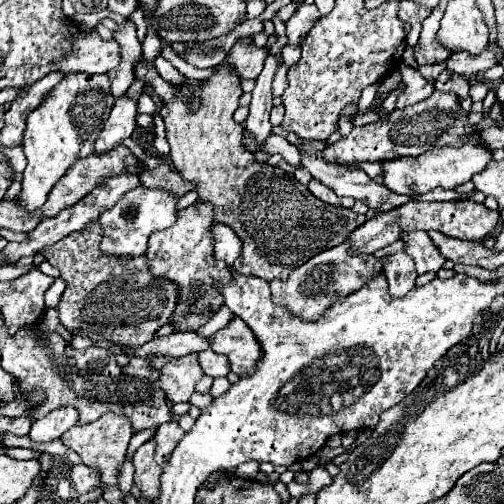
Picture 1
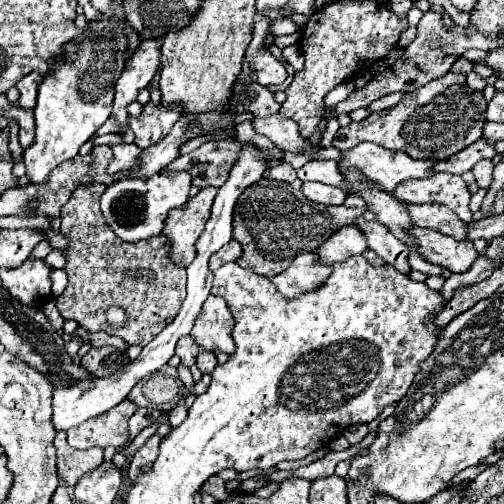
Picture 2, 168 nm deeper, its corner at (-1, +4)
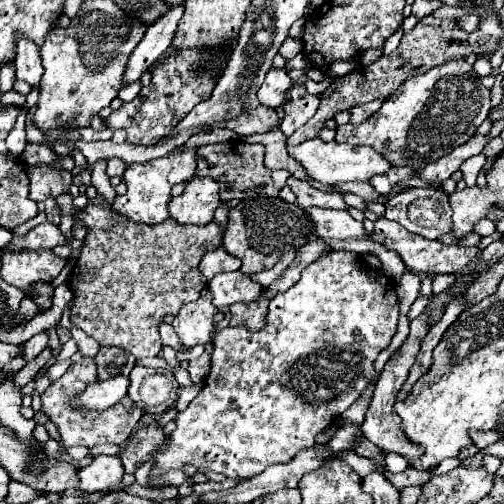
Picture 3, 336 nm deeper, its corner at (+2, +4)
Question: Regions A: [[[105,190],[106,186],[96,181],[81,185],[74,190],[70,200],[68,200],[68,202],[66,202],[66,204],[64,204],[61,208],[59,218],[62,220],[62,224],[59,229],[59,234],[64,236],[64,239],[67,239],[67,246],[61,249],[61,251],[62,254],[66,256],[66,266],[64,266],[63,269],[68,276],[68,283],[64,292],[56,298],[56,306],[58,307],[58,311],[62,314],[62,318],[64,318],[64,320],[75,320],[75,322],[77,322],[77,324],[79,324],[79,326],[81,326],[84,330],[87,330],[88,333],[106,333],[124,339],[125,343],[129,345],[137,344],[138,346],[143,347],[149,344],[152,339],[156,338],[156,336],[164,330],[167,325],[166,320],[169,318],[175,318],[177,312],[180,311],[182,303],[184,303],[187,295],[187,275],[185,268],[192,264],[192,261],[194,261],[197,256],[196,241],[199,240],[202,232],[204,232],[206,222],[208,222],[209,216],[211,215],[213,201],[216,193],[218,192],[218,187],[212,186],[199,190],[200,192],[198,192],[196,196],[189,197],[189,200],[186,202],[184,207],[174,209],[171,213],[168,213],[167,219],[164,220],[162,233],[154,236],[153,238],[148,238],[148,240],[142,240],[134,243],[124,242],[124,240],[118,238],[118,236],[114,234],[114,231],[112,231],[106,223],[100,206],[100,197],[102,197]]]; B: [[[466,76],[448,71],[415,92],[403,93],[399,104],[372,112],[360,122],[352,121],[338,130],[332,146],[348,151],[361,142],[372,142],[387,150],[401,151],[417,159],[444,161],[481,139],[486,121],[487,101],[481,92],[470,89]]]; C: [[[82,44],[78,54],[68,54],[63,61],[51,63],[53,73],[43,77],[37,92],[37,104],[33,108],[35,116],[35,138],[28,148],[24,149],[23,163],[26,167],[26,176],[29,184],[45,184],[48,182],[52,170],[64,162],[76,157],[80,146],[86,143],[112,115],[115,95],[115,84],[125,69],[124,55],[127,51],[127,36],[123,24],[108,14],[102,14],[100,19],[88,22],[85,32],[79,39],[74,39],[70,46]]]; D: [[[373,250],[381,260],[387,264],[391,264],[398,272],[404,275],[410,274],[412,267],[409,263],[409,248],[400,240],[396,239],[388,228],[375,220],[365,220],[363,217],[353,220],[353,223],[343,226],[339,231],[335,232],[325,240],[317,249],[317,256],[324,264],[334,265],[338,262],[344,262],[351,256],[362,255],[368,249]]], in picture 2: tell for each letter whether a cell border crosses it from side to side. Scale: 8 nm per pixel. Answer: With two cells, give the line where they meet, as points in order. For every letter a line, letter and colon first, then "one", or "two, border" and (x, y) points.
A: two, border (160, 233), (166, 238), (169, 245), (167, 255), (177, 265), (184, 268)
B: one
C: one
D: two, border (352, 223), (364, 235), (369, 247)

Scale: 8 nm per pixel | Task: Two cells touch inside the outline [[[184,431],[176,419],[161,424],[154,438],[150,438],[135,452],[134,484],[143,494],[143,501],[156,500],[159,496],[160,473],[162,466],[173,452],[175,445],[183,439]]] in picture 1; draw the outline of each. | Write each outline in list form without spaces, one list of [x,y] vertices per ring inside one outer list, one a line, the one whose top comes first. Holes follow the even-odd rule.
[[[175,418],[169,419],[169,421],[158,426],[156,435],[154,436],[156,443],[154,457],[160,467],[168,460],[175,445],[179,444],[183,436],[184,431],[180,428]]]
[[[152,437],[139,450],[135,452],[132,463],[134,464],[134,484],[143,494],[143,501],[156,500],[159,496],[160,473],[162,467],[157,464],[155,453],[155,439]]]

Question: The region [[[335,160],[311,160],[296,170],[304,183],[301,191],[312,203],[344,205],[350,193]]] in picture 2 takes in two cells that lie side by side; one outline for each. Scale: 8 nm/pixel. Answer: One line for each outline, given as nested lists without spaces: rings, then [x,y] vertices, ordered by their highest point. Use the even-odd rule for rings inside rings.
[[[311,160],[296,170],[297,178],[302,182],[322,182],[329,186],[336,186],[349,194],[350,190],[342,180],[337,164],[335,160]]]
[[[303,182],[301,188],[302,193],[306,198],[312,200],[312,203],[326,205],[344,205],[347,196],[349,195],[341,188],[329,186],[322,182]]]

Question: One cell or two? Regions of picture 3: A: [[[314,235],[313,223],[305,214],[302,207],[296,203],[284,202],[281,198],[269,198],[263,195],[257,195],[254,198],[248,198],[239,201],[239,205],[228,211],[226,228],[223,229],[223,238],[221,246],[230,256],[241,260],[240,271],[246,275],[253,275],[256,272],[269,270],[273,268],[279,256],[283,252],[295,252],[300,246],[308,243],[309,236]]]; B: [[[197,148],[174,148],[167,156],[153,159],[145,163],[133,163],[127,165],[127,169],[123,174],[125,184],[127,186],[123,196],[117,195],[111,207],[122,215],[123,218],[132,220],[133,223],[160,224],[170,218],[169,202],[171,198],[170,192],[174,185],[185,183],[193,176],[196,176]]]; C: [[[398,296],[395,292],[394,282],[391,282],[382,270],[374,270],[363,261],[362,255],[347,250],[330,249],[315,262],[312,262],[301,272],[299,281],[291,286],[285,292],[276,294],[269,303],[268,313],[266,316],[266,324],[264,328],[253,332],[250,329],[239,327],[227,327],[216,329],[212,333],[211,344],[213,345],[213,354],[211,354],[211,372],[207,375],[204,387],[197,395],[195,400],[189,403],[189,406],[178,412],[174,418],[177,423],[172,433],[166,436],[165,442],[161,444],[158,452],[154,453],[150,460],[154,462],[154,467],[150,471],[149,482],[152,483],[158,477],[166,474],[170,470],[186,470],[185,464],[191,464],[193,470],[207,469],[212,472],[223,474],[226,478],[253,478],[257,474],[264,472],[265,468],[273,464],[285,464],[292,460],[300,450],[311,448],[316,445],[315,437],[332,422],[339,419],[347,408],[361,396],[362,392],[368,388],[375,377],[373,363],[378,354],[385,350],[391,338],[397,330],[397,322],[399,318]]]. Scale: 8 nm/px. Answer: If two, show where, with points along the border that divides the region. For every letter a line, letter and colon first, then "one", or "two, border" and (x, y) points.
A: one
B: one
C: one

